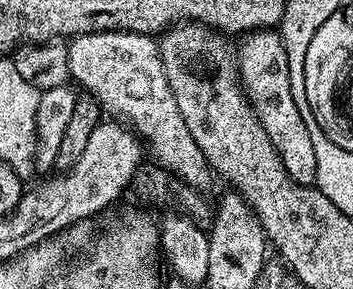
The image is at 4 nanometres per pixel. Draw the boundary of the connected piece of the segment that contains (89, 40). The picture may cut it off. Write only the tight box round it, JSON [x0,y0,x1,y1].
[68,30,215,192]

